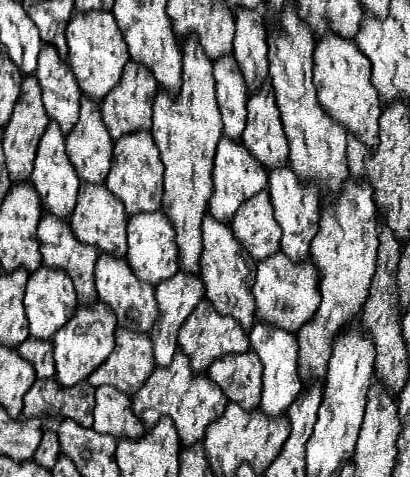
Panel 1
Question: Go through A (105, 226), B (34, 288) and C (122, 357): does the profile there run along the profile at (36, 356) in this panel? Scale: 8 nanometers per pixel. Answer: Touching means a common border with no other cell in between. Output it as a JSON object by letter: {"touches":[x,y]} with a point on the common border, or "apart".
{"A":"apart","B":{"touches":[38,338]},"C":"apart"}

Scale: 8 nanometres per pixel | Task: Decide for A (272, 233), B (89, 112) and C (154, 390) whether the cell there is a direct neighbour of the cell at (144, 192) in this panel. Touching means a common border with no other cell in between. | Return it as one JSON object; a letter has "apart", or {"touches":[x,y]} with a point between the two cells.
{"A":"apart","B":{"touches":[111,160]},"C":"apart"}

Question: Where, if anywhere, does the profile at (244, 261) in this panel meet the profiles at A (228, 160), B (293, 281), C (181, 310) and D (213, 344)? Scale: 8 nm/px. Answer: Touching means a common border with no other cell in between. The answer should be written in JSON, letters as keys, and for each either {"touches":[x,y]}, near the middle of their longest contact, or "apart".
{"A":{"touches":[215,219]},"B":{"touches":[251,290]},"C":{"touches":[203,284]},"D":{"touches":[226,313]}}

